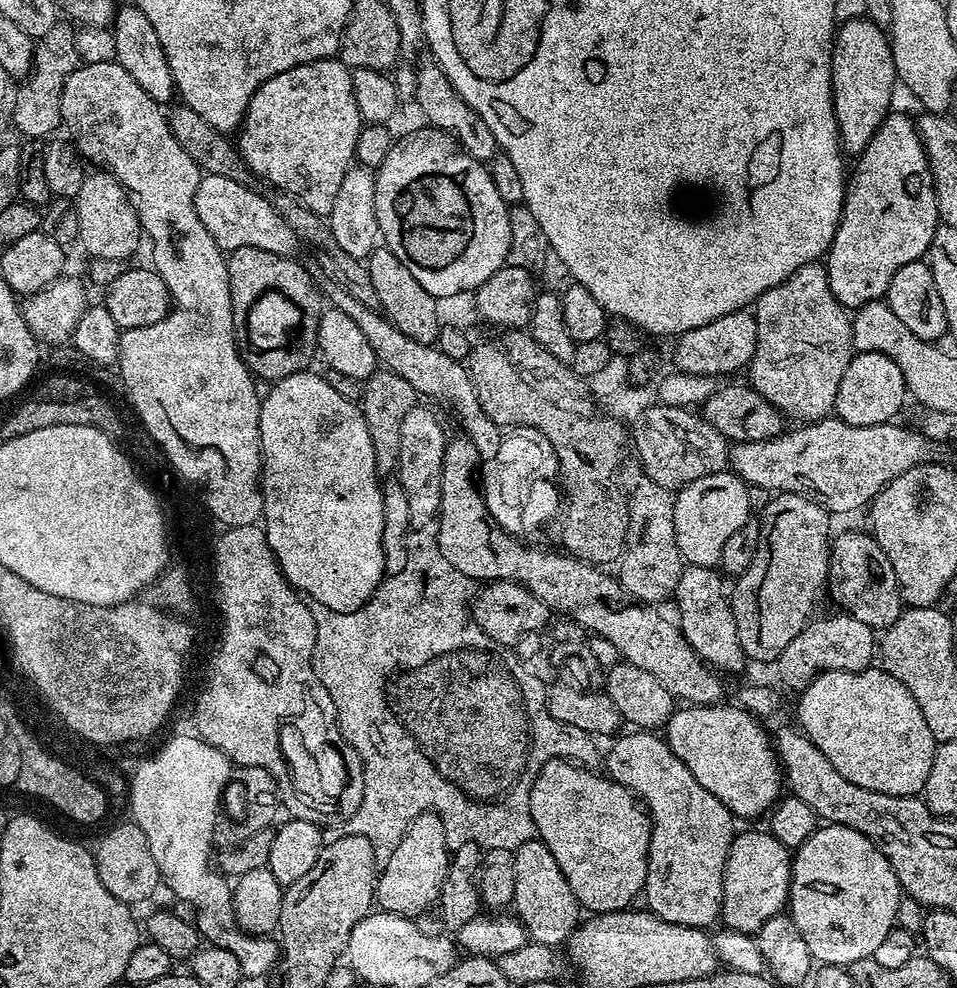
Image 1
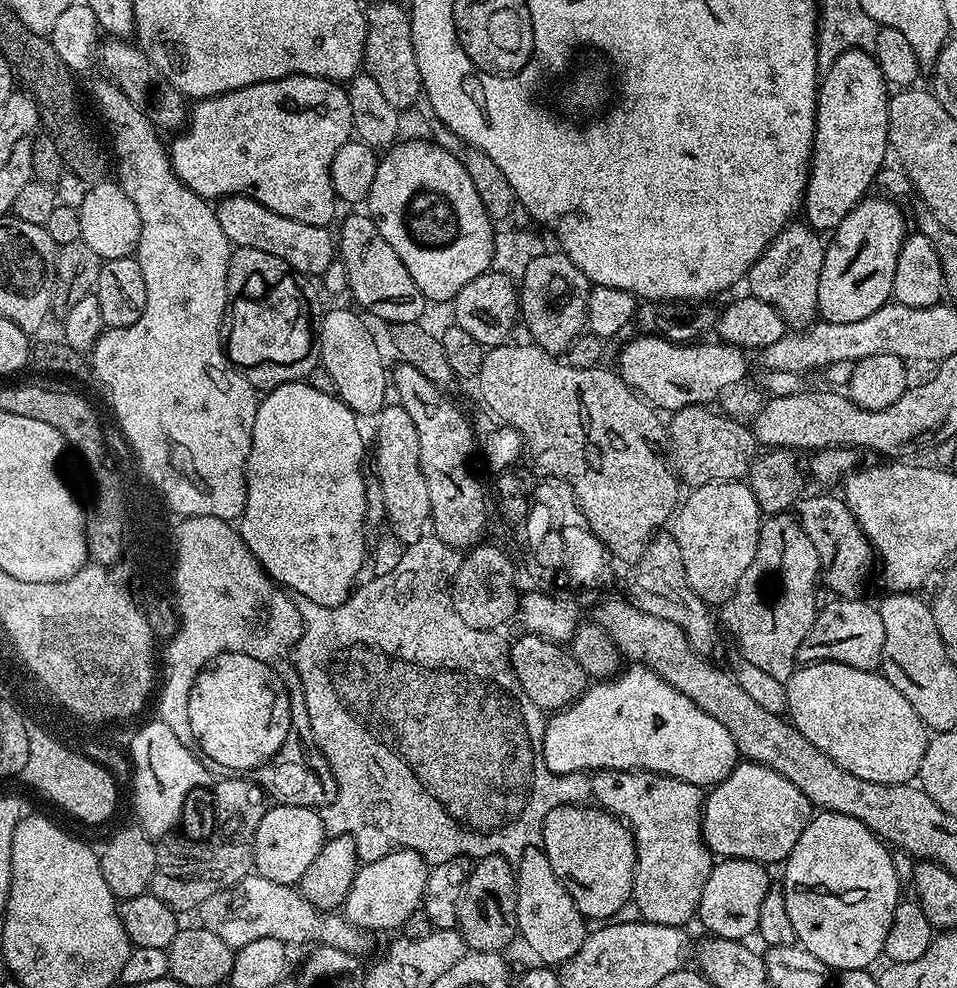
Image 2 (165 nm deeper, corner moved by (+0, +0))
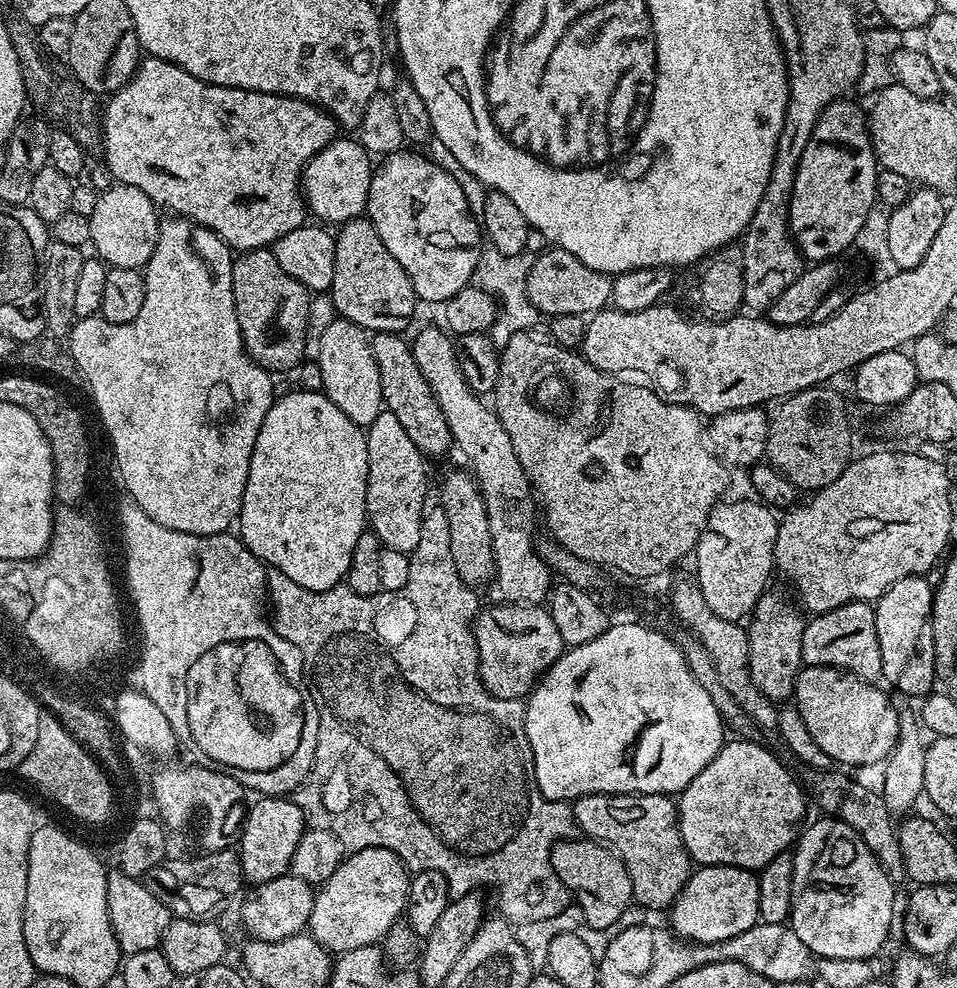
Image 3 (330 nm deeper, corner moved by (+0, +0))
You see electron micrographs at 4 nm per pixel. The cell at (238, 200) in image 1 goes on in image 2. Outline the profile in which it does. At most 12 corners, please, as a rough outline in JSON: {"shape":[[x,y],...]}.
{"shape":[[249,196],[215,205],[229,244],[274,254],[306,277],[337,259],[328,228]]}

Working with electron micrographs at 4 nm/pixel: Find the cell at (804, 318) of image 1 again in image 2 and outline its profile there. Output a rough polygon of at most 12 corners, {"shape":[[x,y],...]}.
{"shape":[[789,222],[747,291],[792,326],[817,319],[825,241]]}

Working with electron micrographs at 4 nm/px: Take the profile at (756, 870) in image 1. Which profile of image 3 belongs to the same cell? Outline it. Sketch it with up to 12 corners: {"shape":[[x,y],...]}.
{"shape":[[697,867],[671,931],[709,944],[760,920],[757,873]]}

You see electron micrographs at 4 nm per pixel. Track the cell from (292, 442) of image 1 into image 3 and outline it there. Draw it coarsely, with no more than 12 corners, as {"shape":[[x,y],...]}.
{"shape":[[323,391],[273,399],[238,535],[325,592],[366,530],[368,437]]}

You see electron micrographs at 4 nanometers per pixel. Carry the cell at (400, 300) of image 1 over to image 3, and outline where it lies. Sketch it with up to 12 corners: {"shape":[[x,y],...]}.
{"shape":[[372,221],[339,225],[337,317],[403,333],[418,297]]}

